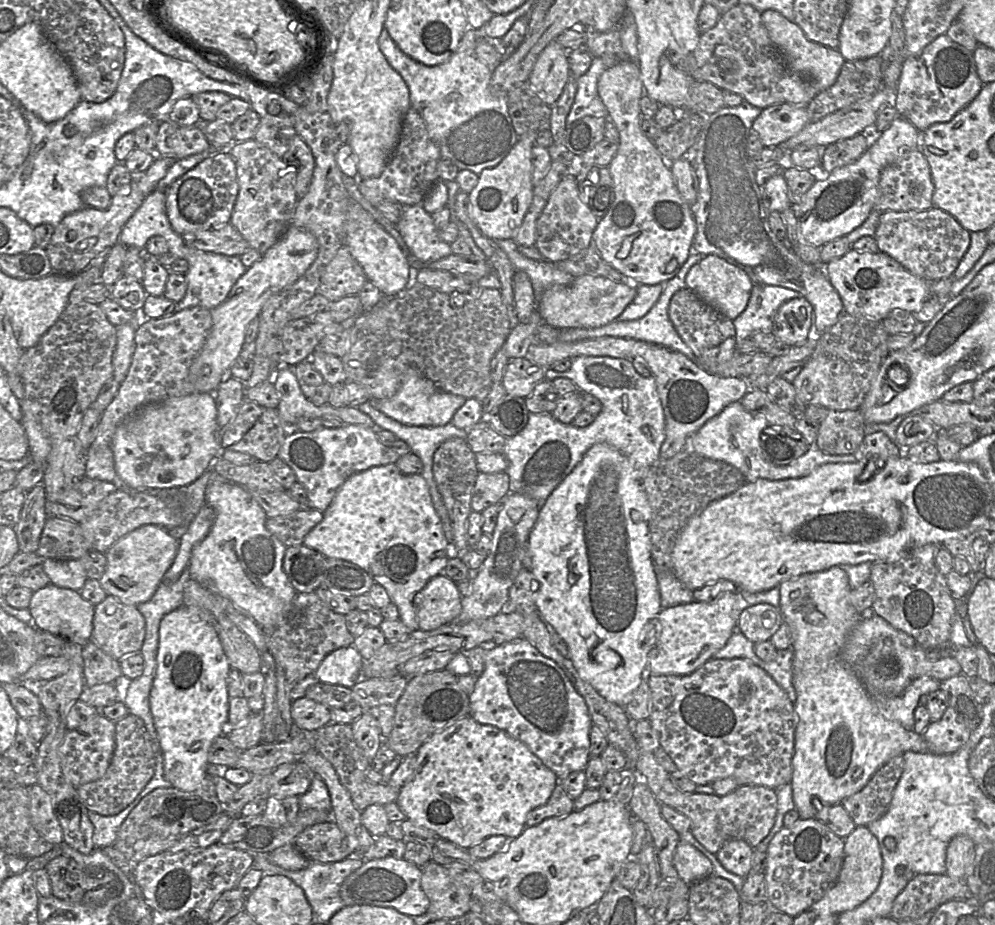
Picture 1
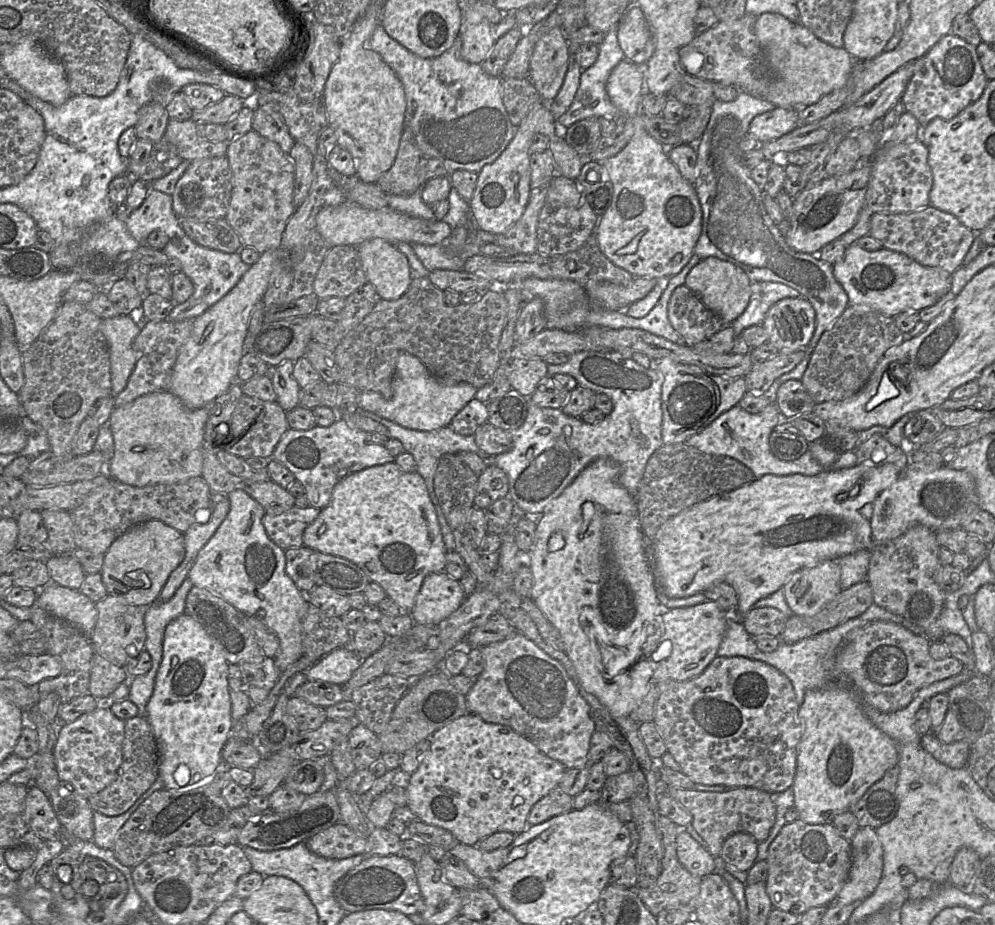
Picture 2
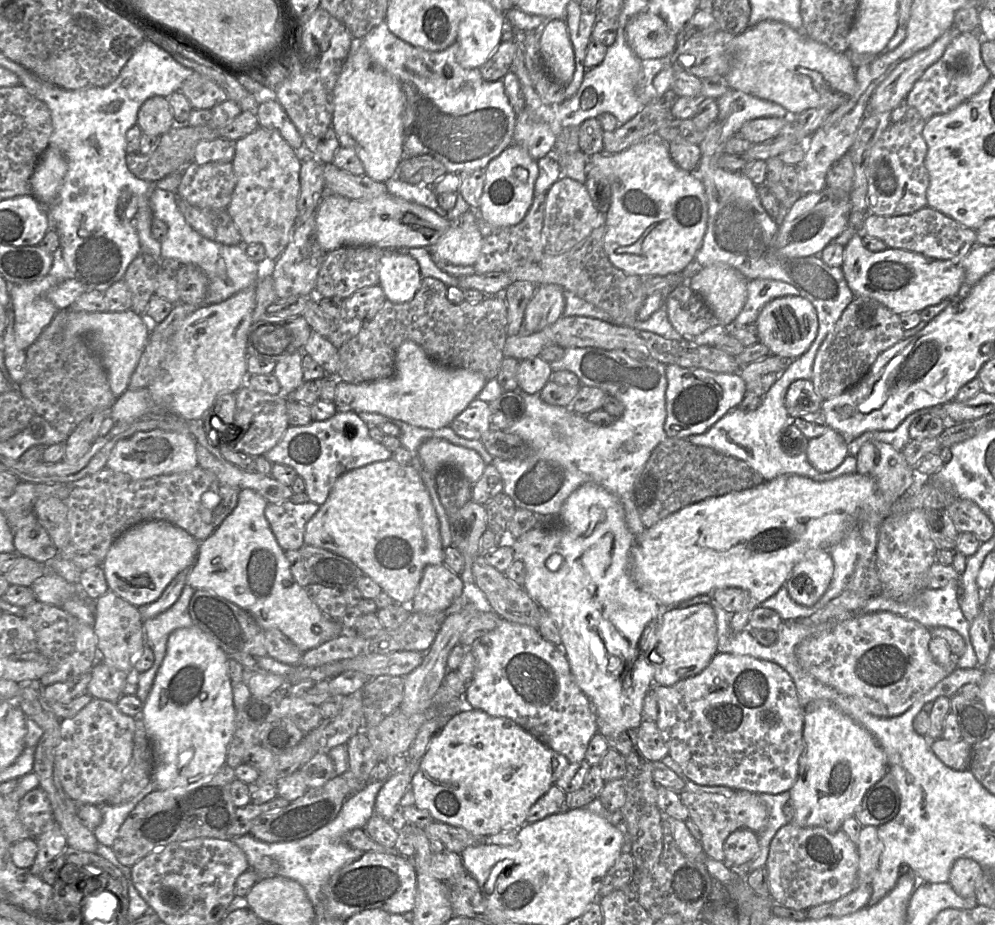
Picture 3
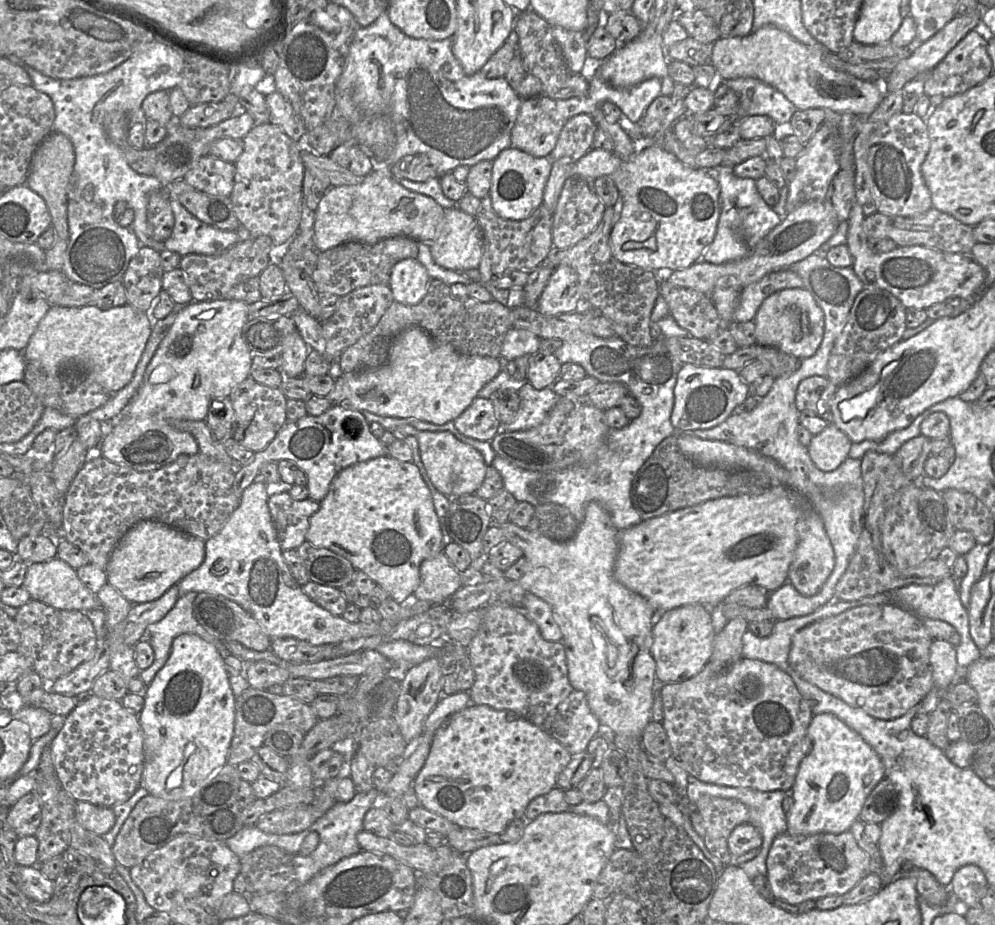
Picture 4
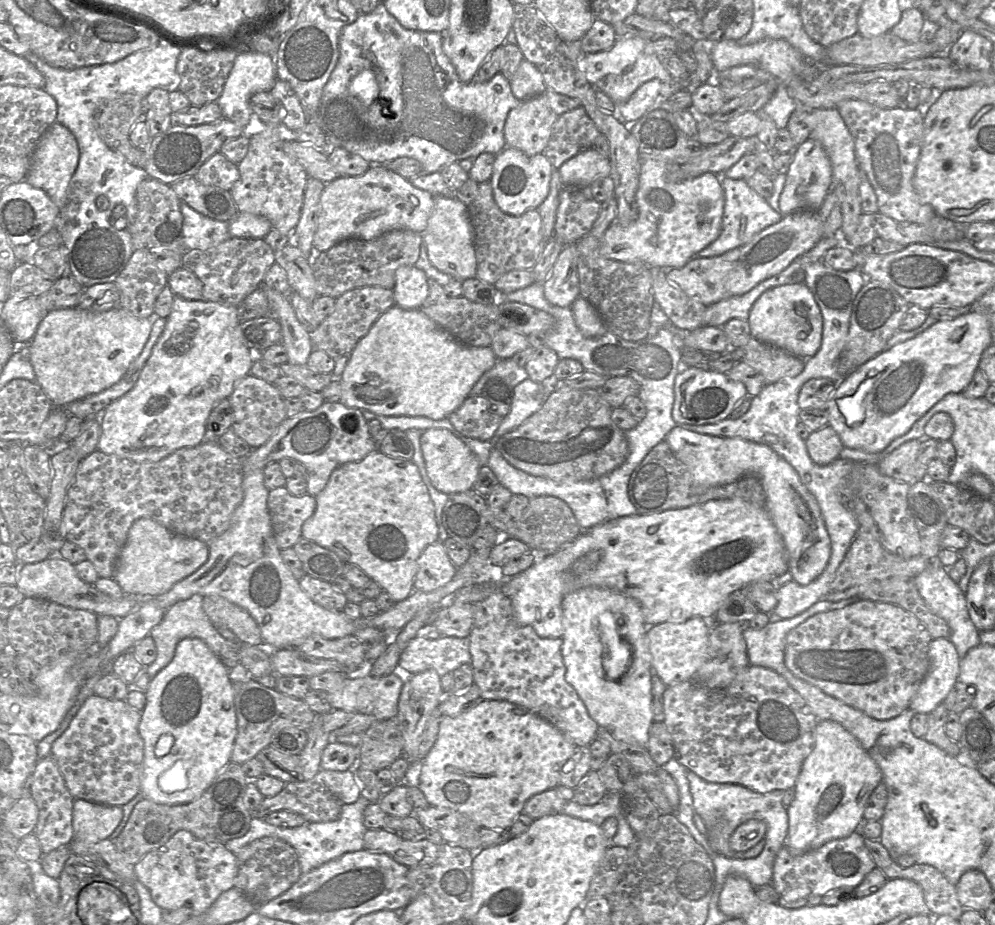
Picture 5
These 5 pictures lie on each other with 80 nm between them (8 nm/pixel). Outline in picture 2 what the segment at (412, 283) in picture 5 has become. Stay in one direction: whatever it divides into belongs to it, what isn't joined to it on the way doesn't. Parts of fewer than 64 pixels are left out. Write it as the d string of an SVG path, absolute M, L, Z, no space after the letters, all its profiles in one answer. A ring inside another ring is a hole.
M382 238L366 240L357 248L367 280L375 287L380 299L399 299L412 281L407 257L395 244Z

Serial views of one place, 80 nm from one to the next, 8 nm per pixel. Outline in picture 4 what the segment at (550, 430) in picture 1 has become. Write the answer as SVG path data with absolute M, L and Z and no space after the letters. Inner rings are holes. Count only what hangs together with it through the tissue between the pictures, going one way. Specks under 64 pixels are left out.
M580 330L572 334L572 340L564 341L554 355L560 364L571 362L581 365L587 375L601 383L624 384L629 395L640 403L641 414L623 428L610 429L598 451L597 460L588 466L574 466L558 471L531 471L520 468L499 455L496 455L490 466L500 473L504 489L517 501L528 502L533 506L547 503L562 505L579 524L584 520L587 505L595 501L609 513L613 525L619 531L636 526L643 519L631 501L632 482L656 446L675 434L670 416L677 373L683 364L668 352L662 341L637 347L617 336L603 339ZM529 382L519 389L518 394L518 414L513 422L500 424L499 433L524 431L540 425L560 399L551 387L537 390Z

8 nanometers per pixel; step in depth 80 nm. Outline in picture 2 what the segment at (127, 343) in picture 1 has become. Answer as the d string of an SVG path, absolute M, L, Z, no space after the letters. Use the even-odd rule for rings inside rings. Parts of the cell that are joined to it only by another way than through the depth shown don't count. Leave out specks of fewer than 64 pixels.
M120 314L101 320L100 329L109 347L111 390L114 396L125 388L135 367L135 340L142 321L138 314Z

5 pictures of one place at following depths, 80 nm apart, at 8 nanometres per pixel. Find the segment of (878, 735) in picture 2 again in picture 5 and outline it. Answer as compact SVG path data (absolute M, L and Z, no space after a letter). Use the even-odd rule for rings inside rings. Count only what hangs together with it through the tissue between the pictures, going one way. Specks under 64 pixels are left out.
M832 720L818 721L813 732L813 745L794 787L795 799L788 807L789 827L785 846L793 855L800 855L815 850L830 840L847 837L854 831L862 832L866 803L882 779L877 763L846 728Z

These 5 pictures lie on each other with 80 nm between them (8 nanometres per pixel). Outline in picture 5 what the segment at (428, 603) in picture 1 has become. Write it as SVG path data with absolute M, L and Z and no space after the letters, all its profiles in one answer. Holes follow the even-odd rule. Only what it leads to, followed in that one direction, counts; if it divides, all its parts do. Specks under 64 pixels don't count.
M439 540L423 550L417 565L414 589L422 592L431 592L446 585L457 572L457 567L445 550L444 542Z

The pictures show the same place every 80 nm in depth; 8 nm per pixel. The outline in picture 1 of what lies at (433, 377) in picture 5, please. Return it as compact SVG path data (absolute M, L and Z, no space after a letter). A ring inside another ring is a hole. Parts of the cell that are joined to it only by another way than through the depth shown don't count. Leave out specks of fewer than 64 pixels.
M409 367L402 378L399 390L388 399L369 399L371 404L390 418L411 426L443 426L451 423L455 412L466 402L466 398L439 389L422 375L416 367Z

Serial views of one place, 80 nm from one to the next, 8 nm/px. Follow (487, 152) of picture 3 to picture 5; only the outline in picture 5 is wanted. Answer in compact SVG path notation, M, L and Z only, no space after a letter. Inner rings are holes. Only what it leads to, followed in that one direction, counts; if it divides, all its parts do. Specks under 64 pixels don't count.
M384 2L380 3L371 13L358 15L356 21L345 26L339 39L339 59L332 71L326 85L323 88L318 109L310 122L315 122L323 131L329 148L341 147L348 152L363 157L371 164L386 165L400 158L410 157L418 160L423 168L423 173L440 172L440 170L453 162L459 162L467 158L476 158L481 153L489 152L495 156L506 146L504 137L504 125L509 112L523 103L513 94L510 82L498 73L487 82L474 80L469 83L462 82L456 70L445 55L442 48L442 34L438 32L421 32L404 28L395 17L386 9Z

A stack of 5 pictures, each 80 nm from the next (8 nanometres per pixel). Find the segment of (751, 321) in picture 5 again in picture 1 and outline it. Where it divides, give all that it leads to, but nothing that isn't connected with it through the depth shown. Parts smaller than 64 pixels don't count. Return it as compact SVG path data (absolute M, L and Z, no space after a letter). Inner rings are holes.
M800 296L784 302L774 316L772 334L790 347L809 340L813 307Z

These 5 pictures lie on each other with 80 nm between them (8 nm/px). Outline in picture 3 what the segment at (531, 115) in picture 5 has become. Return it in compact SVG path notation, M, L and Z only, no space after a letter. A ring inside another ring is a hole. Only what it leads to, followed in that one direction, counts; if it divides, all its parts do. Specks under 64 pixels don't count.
M526 110L517 118L513 134L513 143L524 147L534 160L548 155L554 150L557 136L545 122L533 121Z

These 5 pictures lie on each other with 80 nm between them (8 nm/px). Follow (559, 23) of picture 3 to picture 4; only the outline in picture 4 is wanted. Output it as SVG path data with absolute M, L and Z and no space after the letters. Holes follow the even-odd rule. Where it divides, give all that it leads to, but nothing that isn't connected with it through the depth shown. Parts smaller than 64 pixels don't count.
M559 26L553 27L552 33L568 68L574 73L581 73L588 55L586 33Z

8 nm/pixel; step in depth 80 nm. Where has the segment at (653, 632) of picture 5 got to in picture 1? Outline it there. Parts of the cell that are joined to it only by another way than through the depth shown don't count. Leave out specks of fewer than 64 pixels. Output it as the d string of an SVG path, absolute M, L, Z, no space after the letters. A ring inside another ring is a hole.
M738 591L711 602L694 601L663 608L659 614L662 632L648 656L651 675L687 675L697 670L727 643L743 608Z

